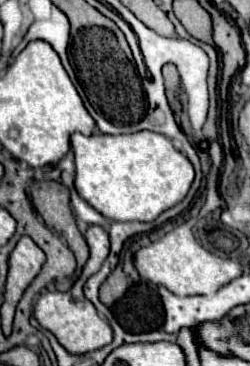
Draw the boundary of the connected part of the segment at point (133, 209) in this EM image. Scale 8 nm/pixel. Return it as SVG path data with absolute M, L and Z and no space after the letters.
M157 132L135 134L73 134L75 190L105 218L121 222L151 222L163 210L179 204L193 182L193 166L171 140Z

